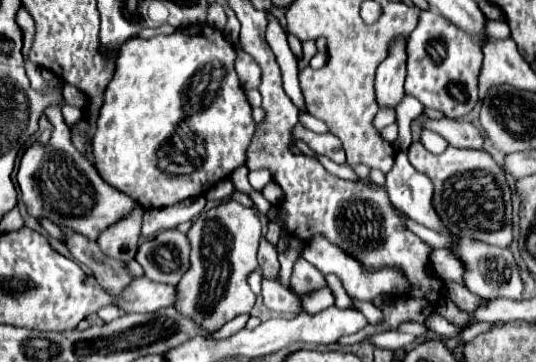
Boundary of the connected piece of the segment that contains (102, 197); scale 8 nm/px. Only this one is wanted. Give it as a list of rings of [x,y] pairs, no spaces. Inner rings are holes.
[[[50,106],[46,116],[54,126],[50,142],[46,146],[34,142],[30,148],[26,148],[20,160],[18,184],[22,190],[22,202],[32,218],[48,218],[58,226],[72,228],[74,232],[96,240],[106,226],[118,222],[118,218],[124,218],[136,206],[136,202],[114,186],[102,182],[96,166],[74,148],[70,128],[64,124],[58,106]]]

